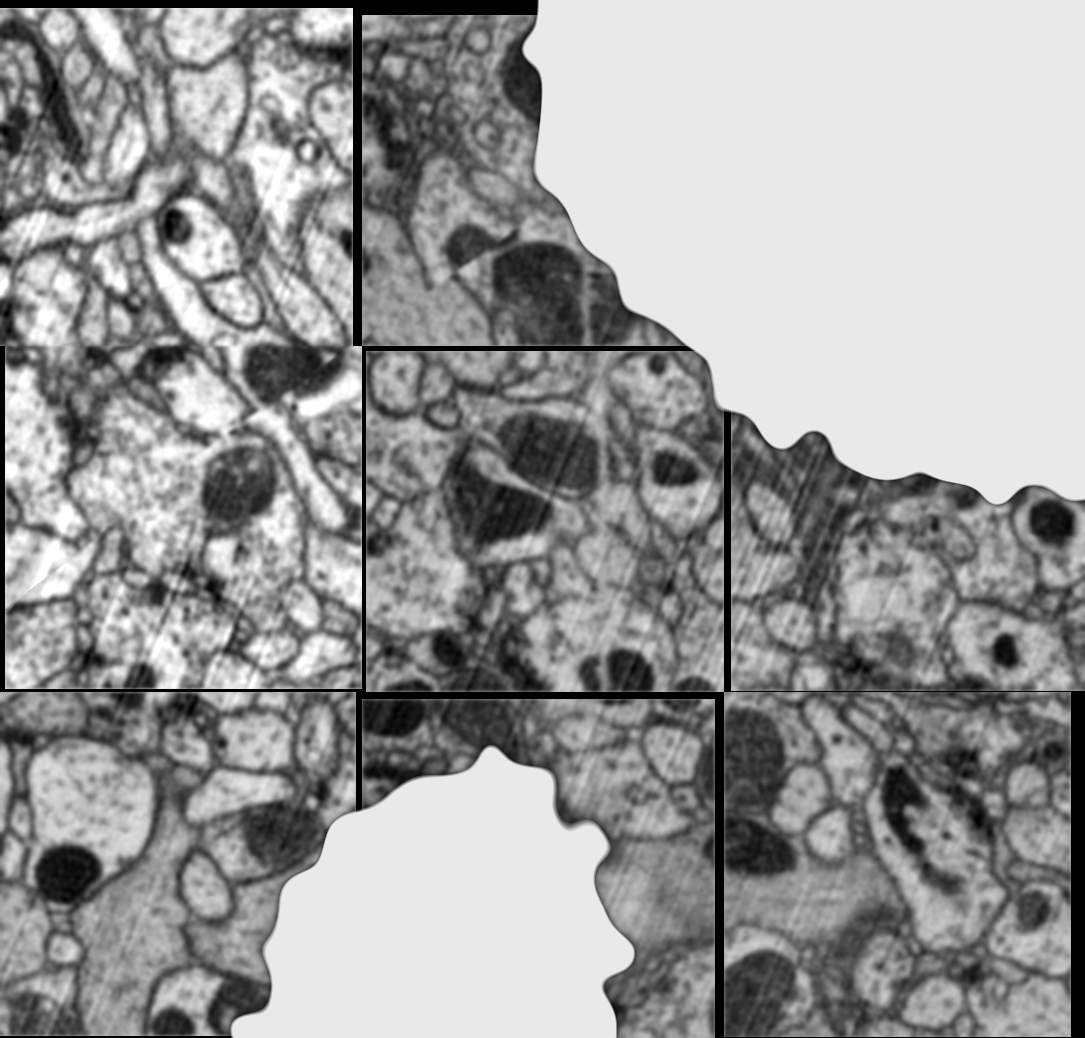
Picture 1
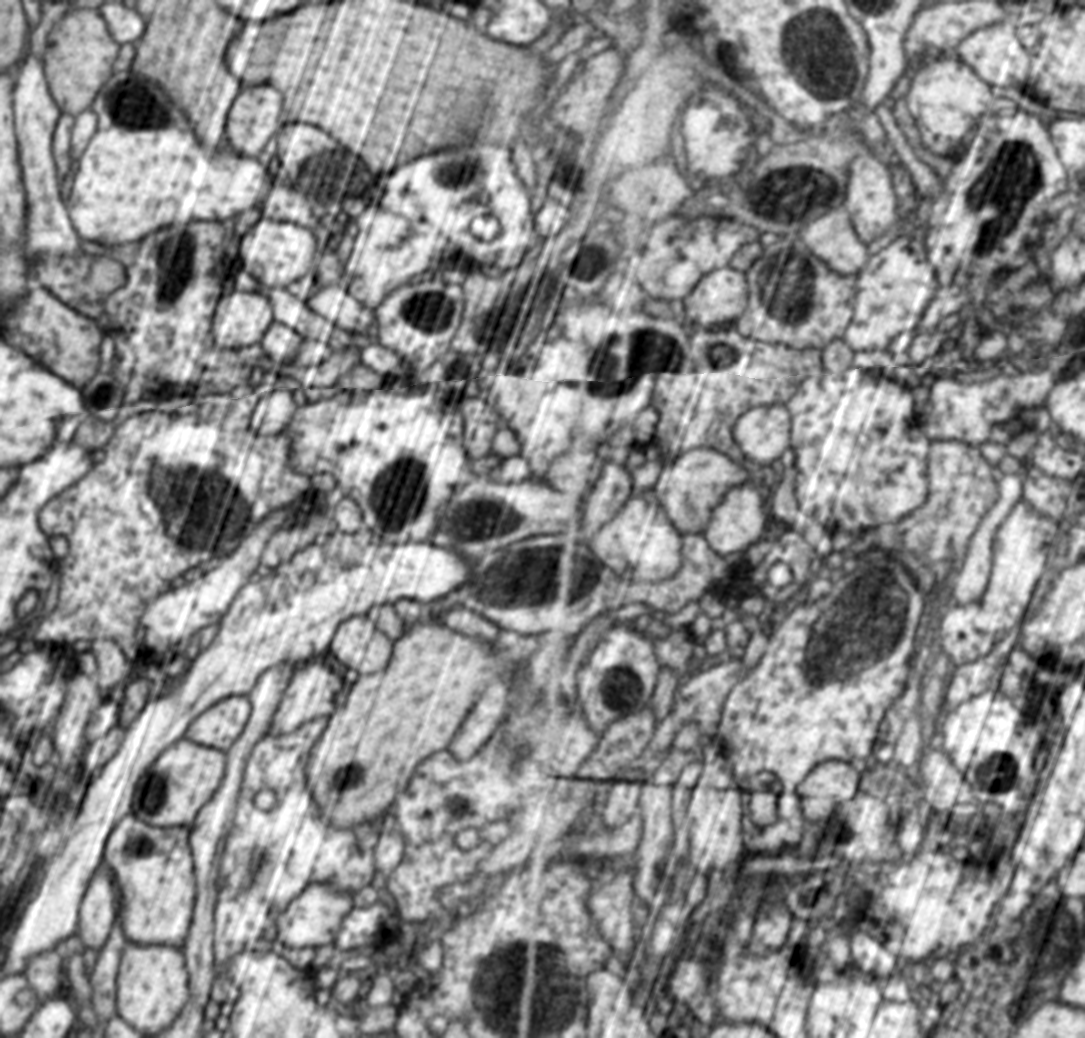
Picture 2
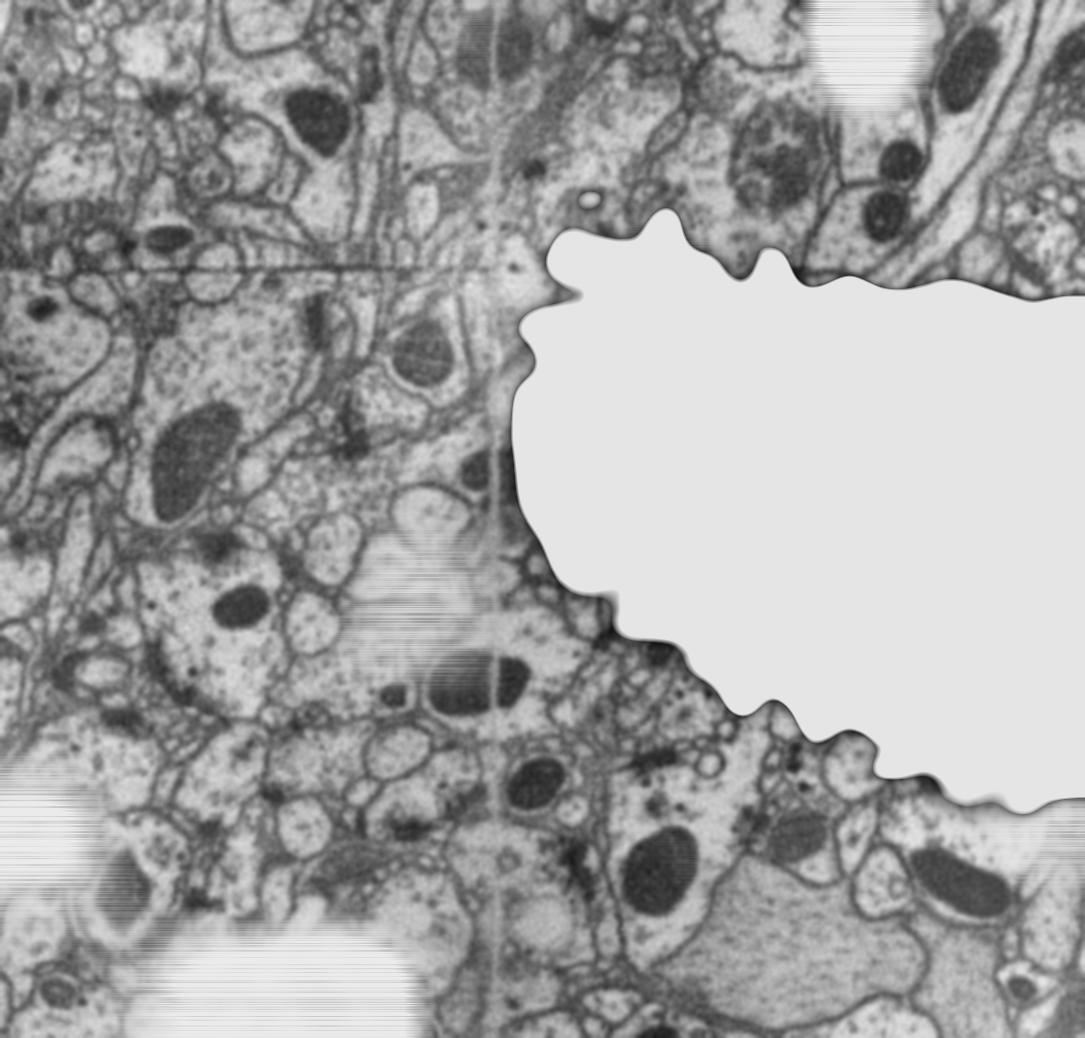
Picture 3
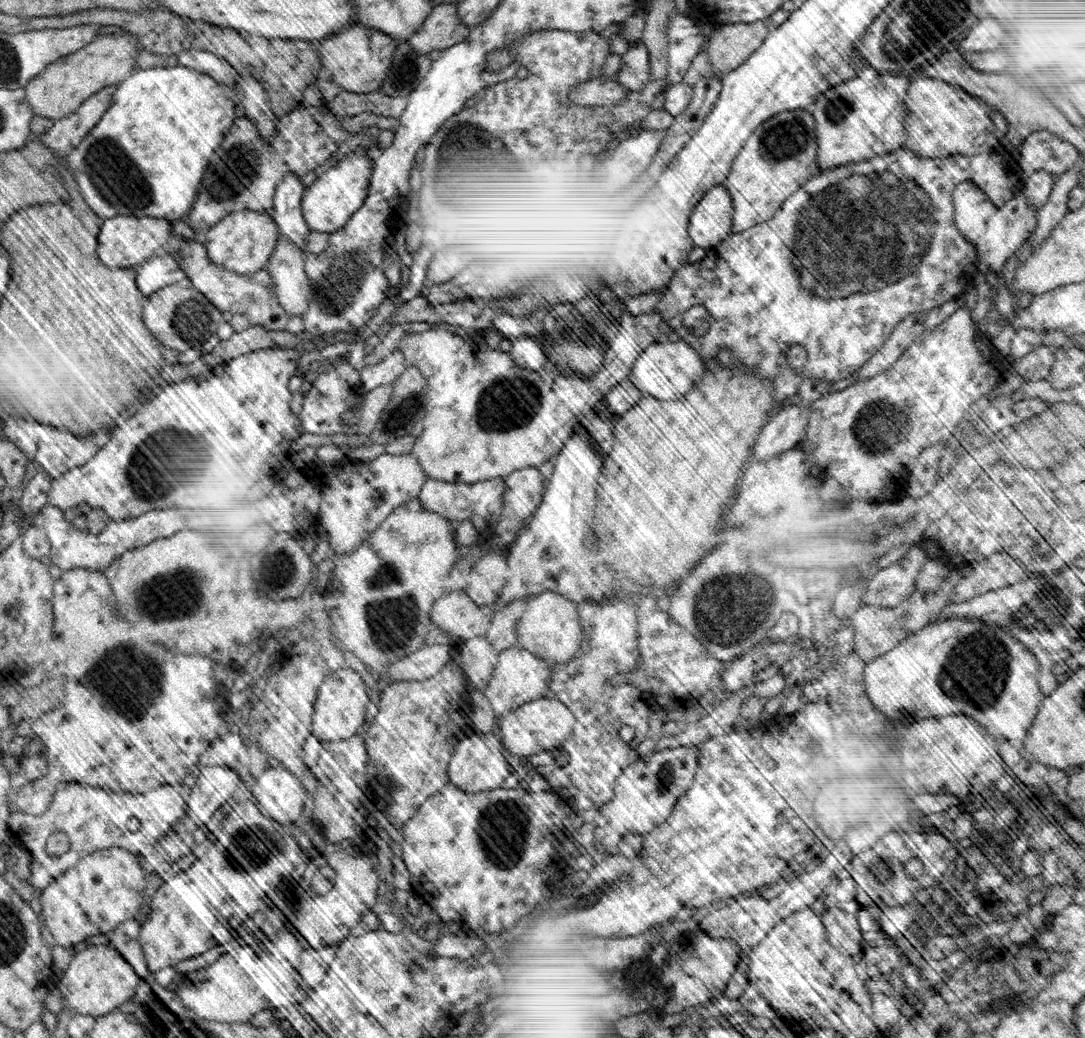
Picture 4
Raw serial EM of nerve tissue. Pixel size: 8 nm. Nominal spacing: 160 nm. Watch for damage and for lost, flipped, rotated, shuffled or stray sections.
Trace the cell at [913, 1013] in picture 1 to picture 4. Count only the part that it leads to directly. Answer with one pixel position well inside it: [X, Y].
[98, 979]

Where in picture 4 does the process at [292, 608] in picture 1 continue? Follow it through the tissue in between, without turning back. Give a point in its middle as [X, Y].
[447, 261]

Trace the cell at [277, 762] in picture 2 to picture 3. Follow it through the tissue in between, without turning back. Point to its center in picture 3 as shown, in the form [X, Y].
[743, 184]

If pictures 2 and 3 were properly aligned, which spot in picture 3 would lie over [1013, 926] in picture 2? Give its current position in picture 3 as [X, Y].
[16, 160]

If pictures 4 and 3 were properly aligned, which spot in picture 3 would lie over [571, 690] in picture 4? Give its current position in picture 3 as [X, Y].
[368, 518]

